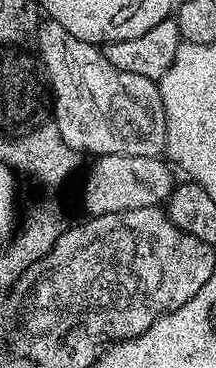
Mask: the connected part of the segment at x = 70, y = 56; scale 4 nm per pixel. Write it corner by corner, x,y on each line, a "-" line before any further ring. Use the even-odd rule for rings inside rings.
41,20
38,27
36,50
44,66
44,76
50,90
50,101
54,106
54,127
60,138
81,155
142,155
160,157
166,149
166,113
162,107
160,87
157,82
142,75
130,75
130,71
118,71
110,59
106,59
103,48
91,45
82,39
74,39
62,23

